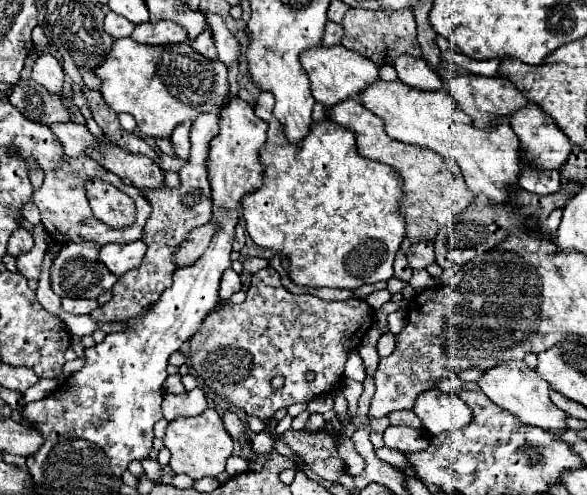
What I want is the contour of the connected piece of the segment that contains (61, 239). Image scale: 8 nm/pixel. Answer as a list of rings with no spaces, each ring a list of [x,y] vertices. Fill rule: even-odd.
[[[78,157],[78,159],[72,159],[68,165],[62,165],[56,171],[48,171],[44,175],[42,187],[38,191],[34,191],[32,201],[40,209],[44,229],[52,235],[52,239],[56,243],[84,243],[84,241],[94,241],[100,247],[102,245],[108,245],[108,243],[122,243],[124,245],[124,243],[132,243],[132,241],[142,239],[144,223],[148,221],[148,215],[152,211],[152,205],[148,203],[148,199],[144,199],[144,195],[136,187],[124,185],[118,175],[112,175],[110,171],[106,171],[104,167],[100,167],[100,163],[96,163],[92,157]],[[86,175],[96,175],[98,179],[102,179],[106,183],[112,183],[114,187],[122,189],[124,193],[128,193],[136,201],[138,213],[136,213],[136,223],[132,227],[126,227],[126,229],[110,229],[108,225],[104,225],[98,219],[94,219],[92,211],[90,211],[90,205],[88,205],[88,199],[84,195],[84,183],[82,181],[84,181]]]

